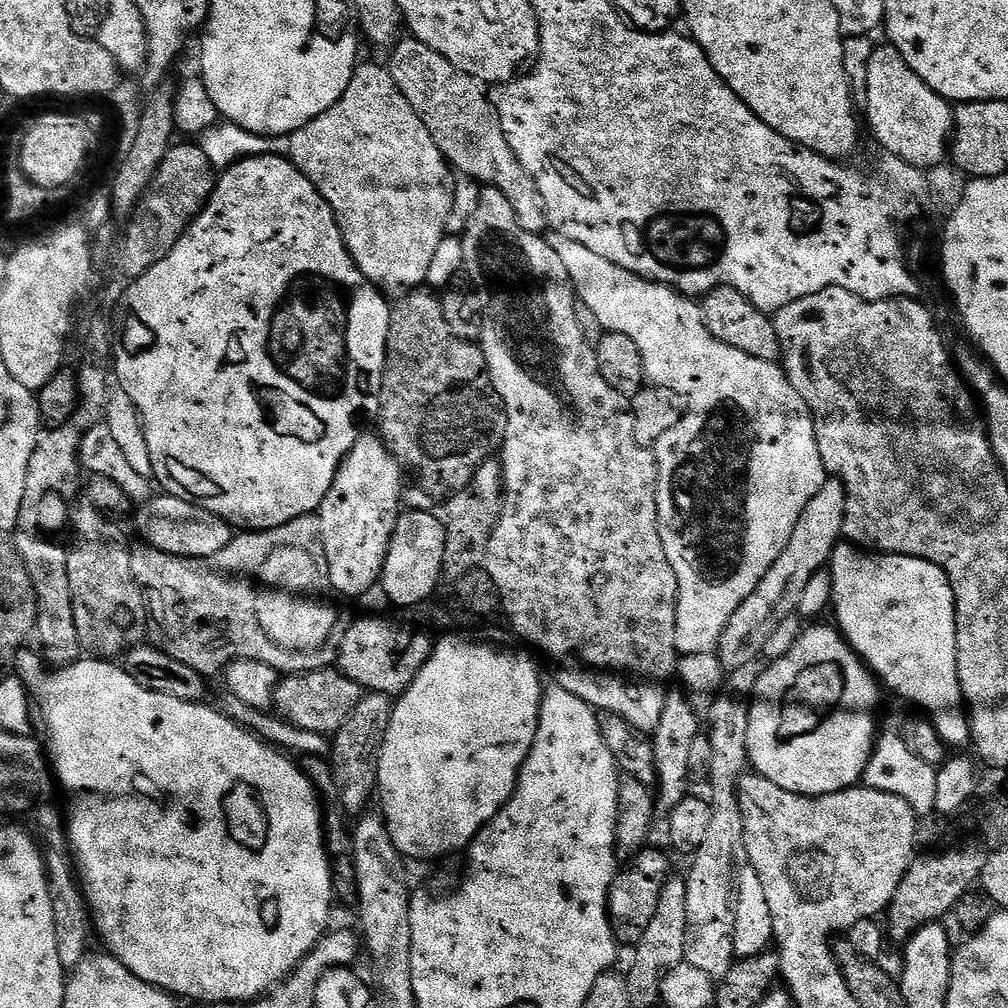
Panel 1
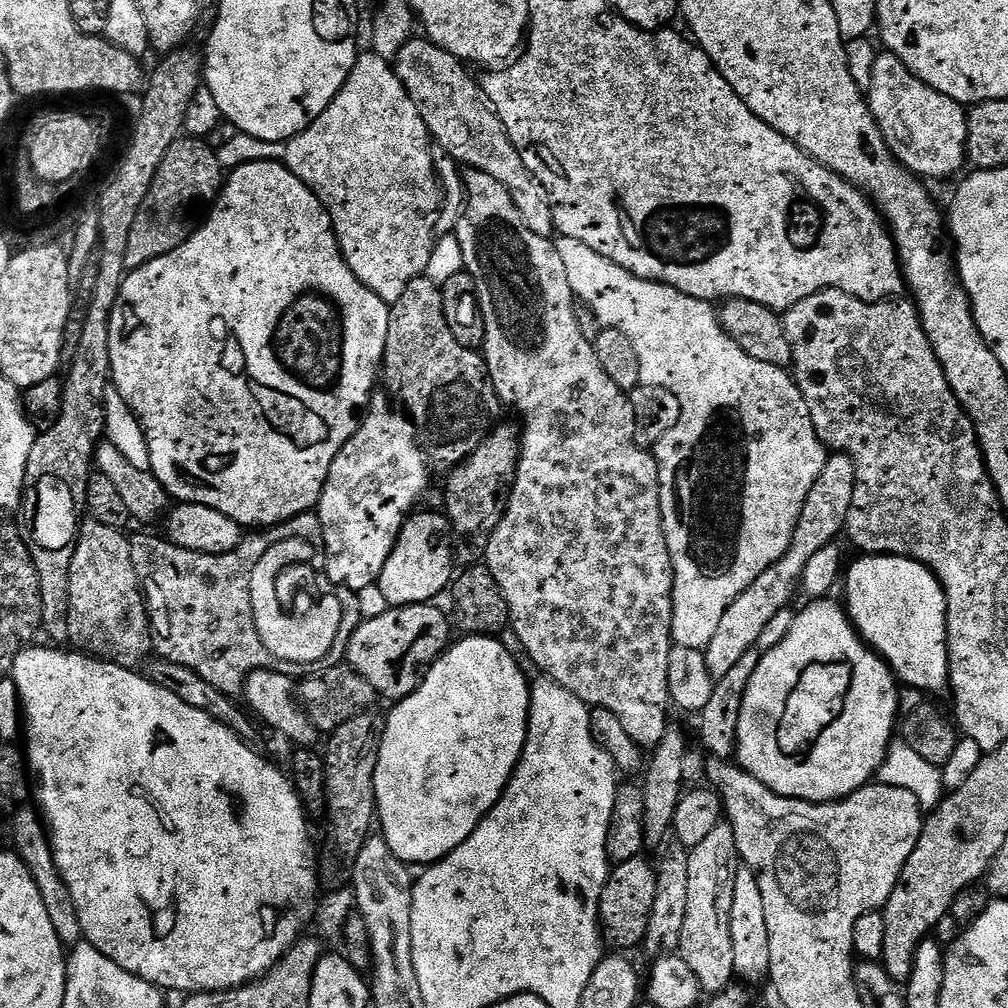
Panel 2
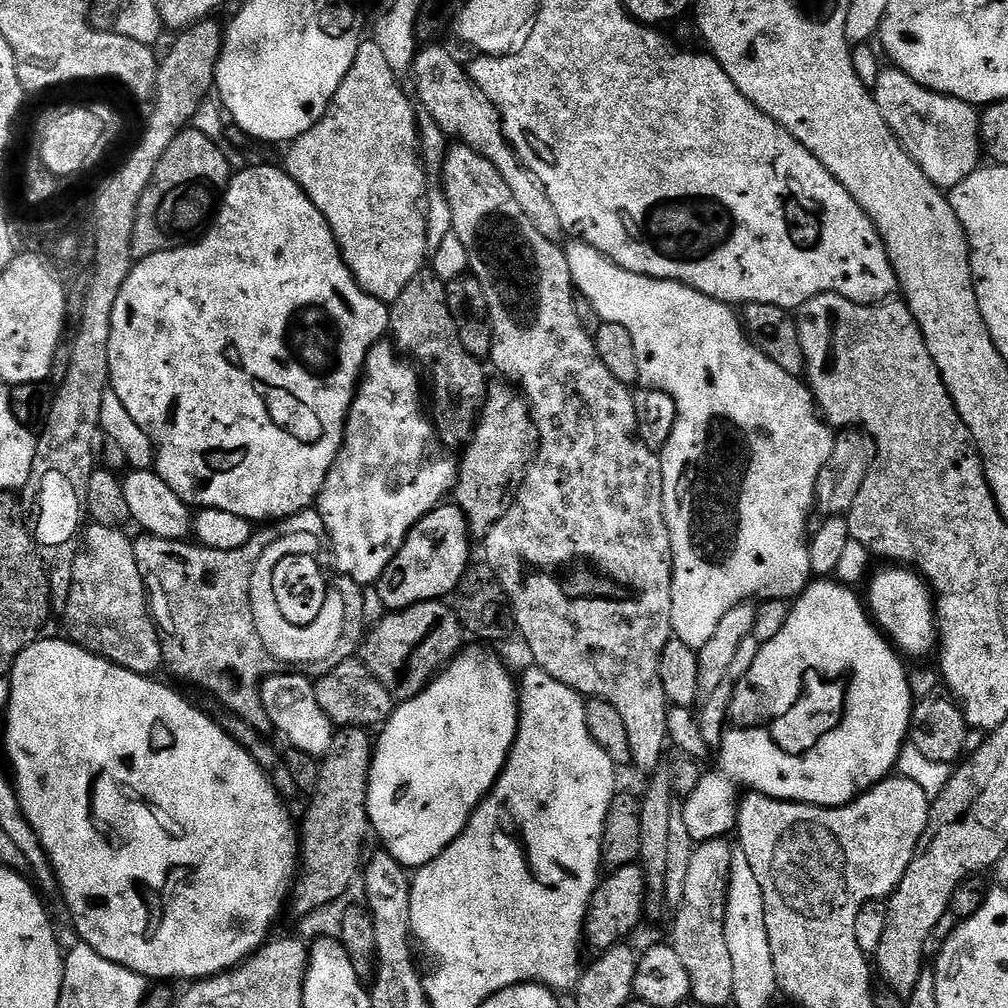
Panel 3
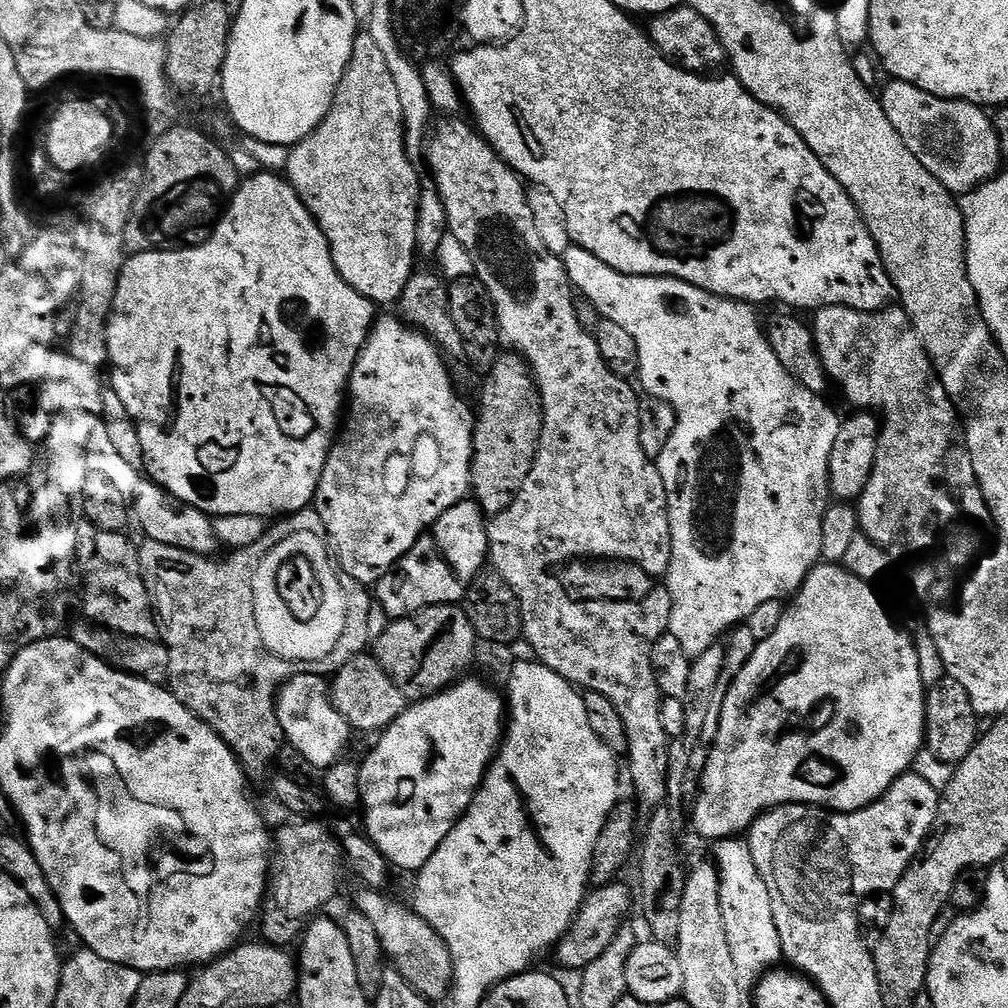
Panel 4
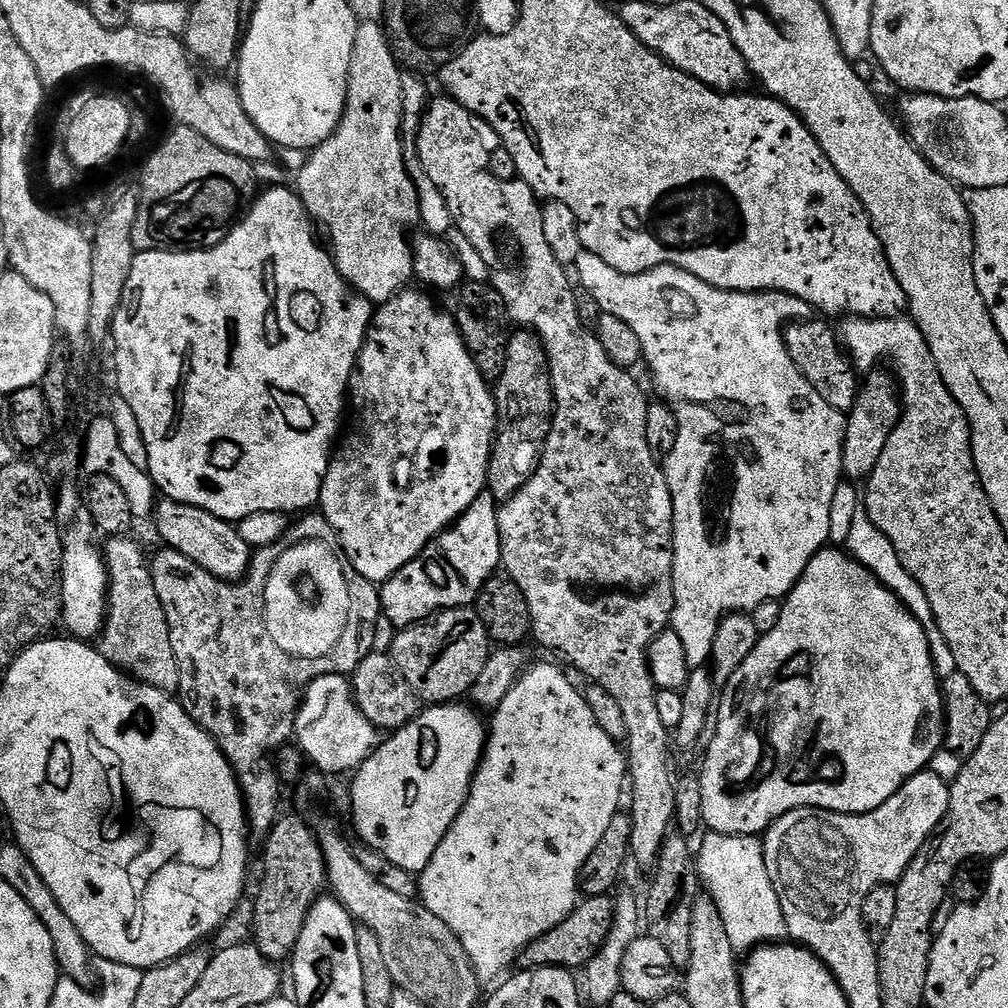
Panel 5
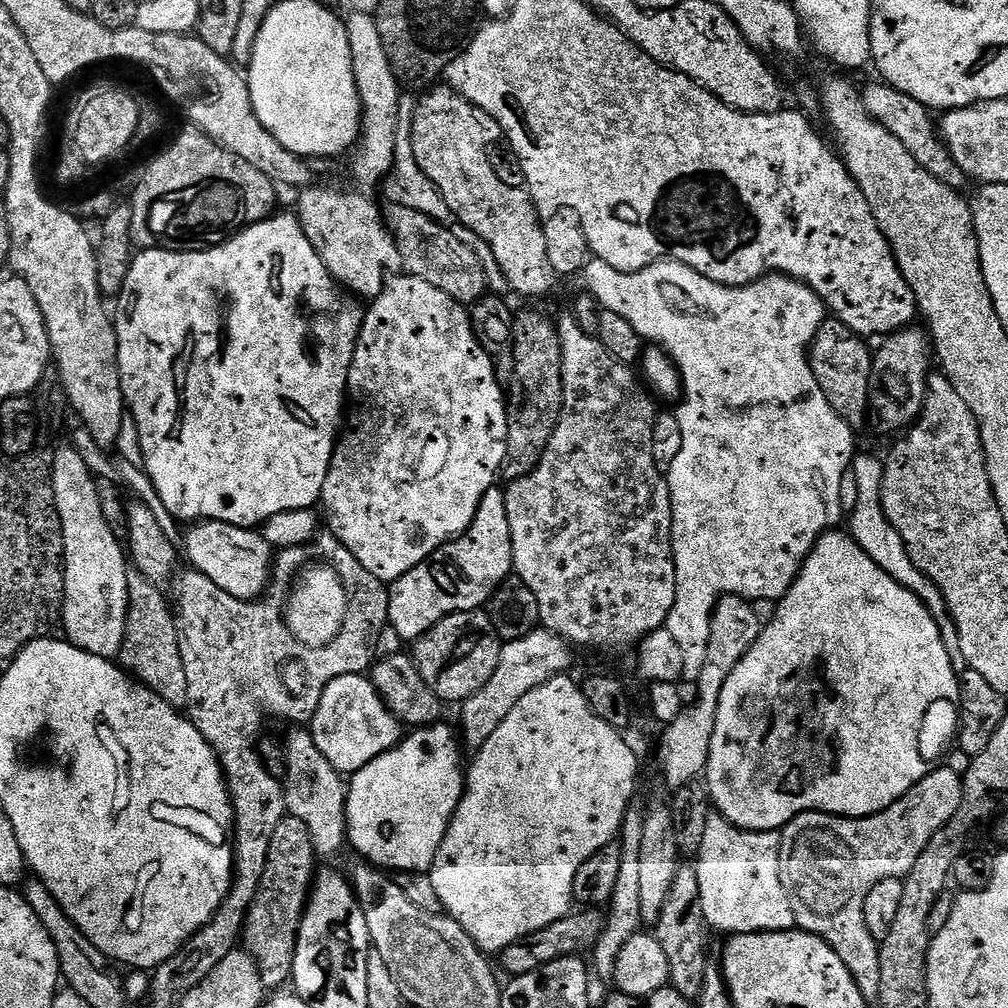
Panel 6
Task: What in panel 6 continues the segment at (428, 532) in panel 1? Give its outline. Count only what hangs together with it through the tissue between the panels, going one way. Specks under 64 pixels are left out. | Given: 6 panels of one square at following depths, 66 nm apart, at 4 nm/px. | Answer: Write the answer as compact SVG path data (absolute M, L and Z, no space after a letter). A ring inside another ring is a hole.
M492 487L482 498L471 526L460 537L443 544L428 560L402 574L402 578L391 581L388 622L404 642L415 642L450 614L483 609L500 583L513 575L512 539L504 494L503 487Z

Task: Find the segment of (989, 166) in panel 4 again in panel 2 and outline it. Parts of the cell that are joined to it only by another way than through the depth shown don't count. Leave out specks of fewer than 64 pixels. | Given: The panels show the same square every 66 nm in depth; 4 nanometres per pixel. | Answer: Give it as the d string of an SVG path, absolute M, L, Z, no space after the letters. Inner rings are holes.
M885 51L883 55L872 64L872 77L868 80L872 89L867 89L866 99L889 150L904 167L921 178L933 176L940 180L943 176L954 175L960 167L965 167L968 155L968 112L965 105L923 84L893 52Z

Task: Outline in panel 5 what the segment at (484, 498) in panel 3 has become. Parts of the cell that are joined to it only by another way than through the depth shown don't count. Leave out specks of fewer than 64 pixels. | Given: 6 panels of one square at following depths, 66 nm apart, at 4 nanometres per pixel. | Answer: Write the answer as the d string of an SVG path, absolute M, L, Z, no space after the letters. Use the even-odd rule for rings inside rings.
M516 330L511 333L504 353L504 369L494 384L496 406L508 424L501 423L498 439L492 449L492 461L488 467L487 491L498 502L506 502L536 472L540 464L540 453L552 429L552 414L556 410L556 399L552 393L552 369L548 366L548 355L544 341L531 330Z

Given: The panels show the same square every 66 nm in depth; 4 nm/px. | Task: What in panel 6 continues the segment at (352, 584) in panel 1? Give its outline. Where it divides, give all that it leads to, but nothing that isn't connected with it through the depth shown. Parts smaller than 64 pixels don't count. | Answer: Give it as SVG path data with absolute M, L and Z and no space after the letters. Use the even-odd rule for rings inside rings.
M396 274L384 285L382 294L378 294L367 305L348 375L346 400L350 407L346 412L346 423L332 450L330 470L324 483L322 509L324 508L326 524L332 527L329 528L331 535L343 542L346 550L350 550L350 554L354 554L354 558L358 558L358 562L362 562L362 566L366 566L366 570L374 574L374 578L385 582L402 578L402 574L414 570L414 566L428 560L443 544L456 540L471 526L482 498L497 483L496 472L498 476L508 453L508 406L506 392L505 389L500 389L499 379L501 377L495 364L474 334L469 309L450 298L450 294L438 290L438 286L430 286L430 282L417 276Z

